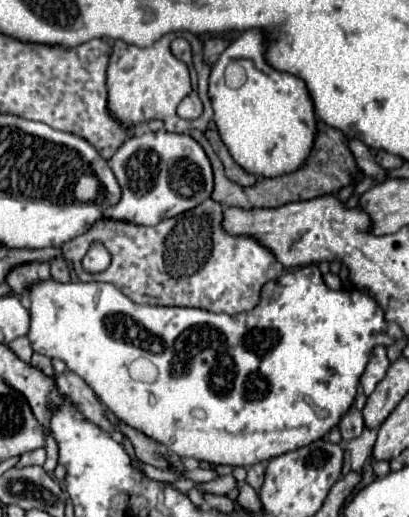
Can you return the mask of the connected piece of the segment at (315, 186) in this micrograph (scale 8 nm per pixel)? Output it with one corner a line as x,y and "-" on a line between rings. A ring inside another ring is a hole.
317,120
317,134
315,134
311,154
307,156
305,164
299,170
277,176
277,178
259,178
253,186
247,186
247,188
231,182
225,176
223,164
219,162
217,154
213,152
209,140
205,138
205,134
201,130
191,130
189,134
201,144
201,148
205,150
205,154
211,160
213,174
215,174
215,190
213,190
211,198
215,202
219,202
221,206
227,206
227,208
229,206
239,206
239,208
245,208
245,210
249,210
249,208
277,208
277,206
297,202
297,200
311,200
315,196
335,194
343,186
349,186
359,174
359,168
357,168
355,158
349,150
349,144
347,144
347,136
341,130
335,130
335,128
331,128
331,126
327,126
325,122
319,122
319,120
-
325,152
327,152
327,160
325,160

